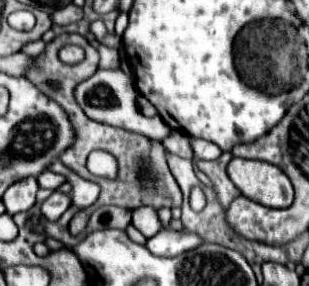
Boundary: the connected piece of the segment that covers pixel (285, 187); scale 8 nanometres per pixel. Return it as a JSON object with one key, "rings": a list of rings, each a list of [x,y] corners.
{"rings":[[[233,158],[227,164],[227,176],[231,176],[231,182],[243,196],[263,206],[287,208],[293,202],[291,180],[269,162]]]}

